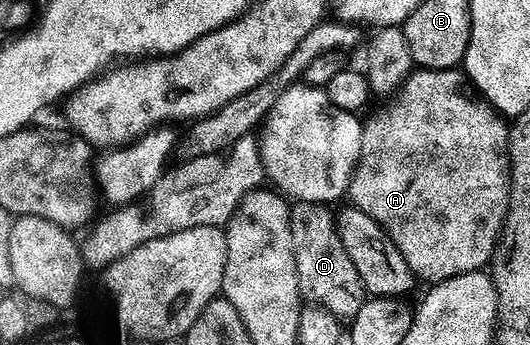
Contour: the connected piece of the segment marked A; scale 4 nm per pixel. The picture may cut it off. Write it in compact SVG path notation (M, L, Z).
M458 68L453 70L415 69L390 104L391 106L383 114L365 119L362 128L362 151L358 157L354 177L350 180L348 198L354 201L351 203L357 209L372 216L372 220L376 220L386 229L386 233L390 235L396 248L400 248L404 260L408 260L411 272L419 279L427 278L427 283L437 284L473 270L482 270L485 262L487 265L493 259L495 250L498 249L498 240L502 237L502 226L506 222L506 210L510 207L510 126L507 119L489 102L471 93L465 73Z

